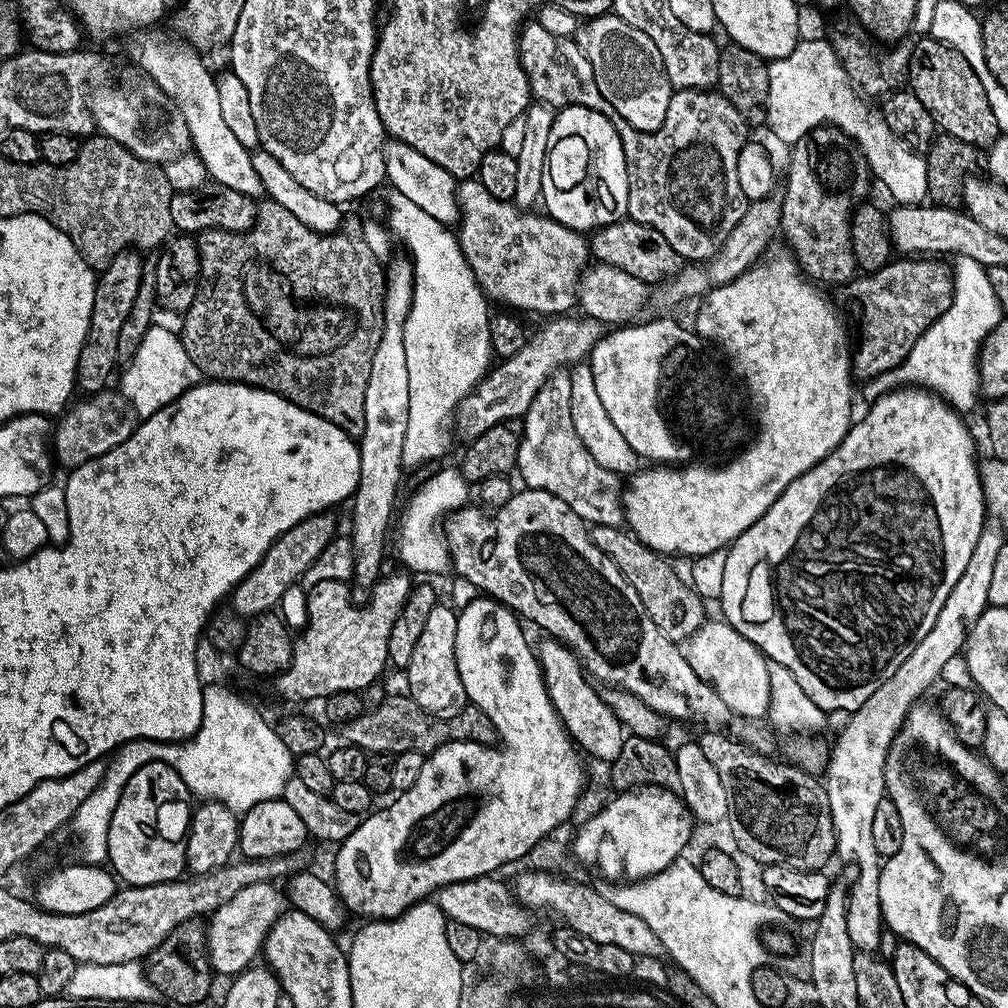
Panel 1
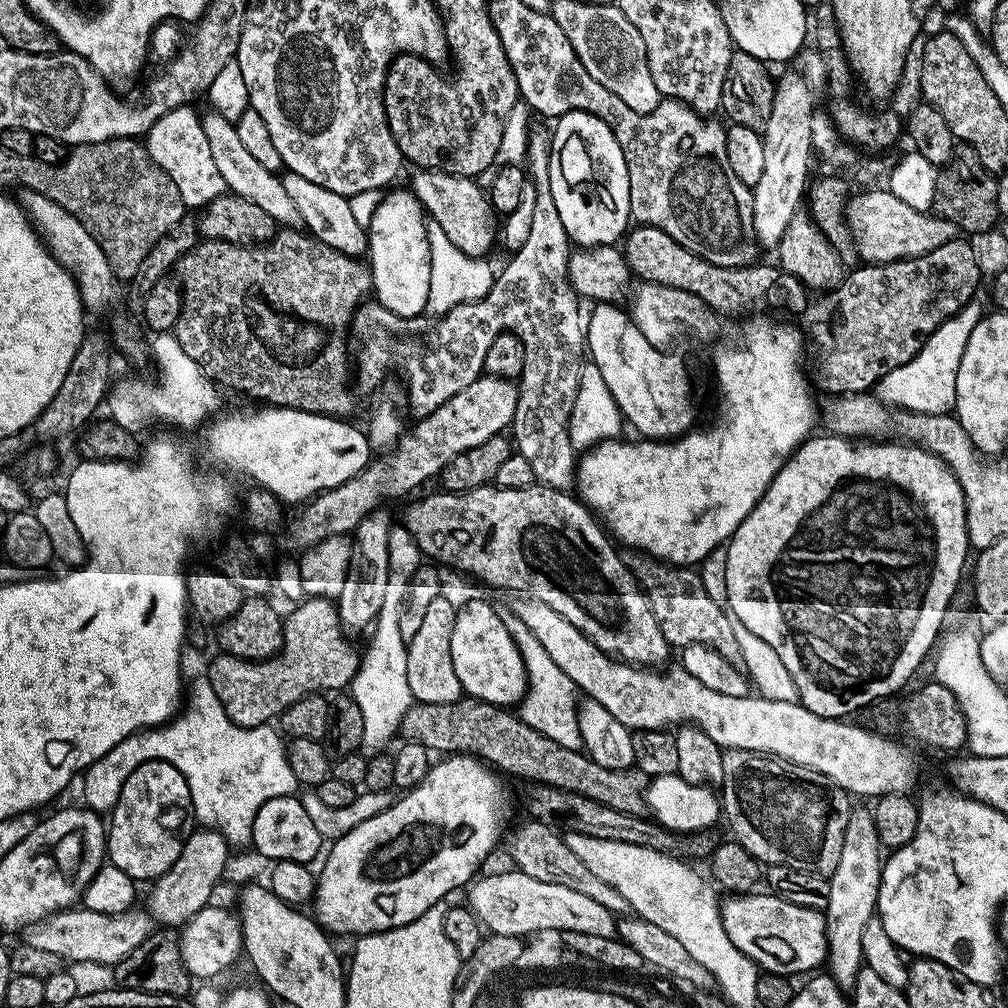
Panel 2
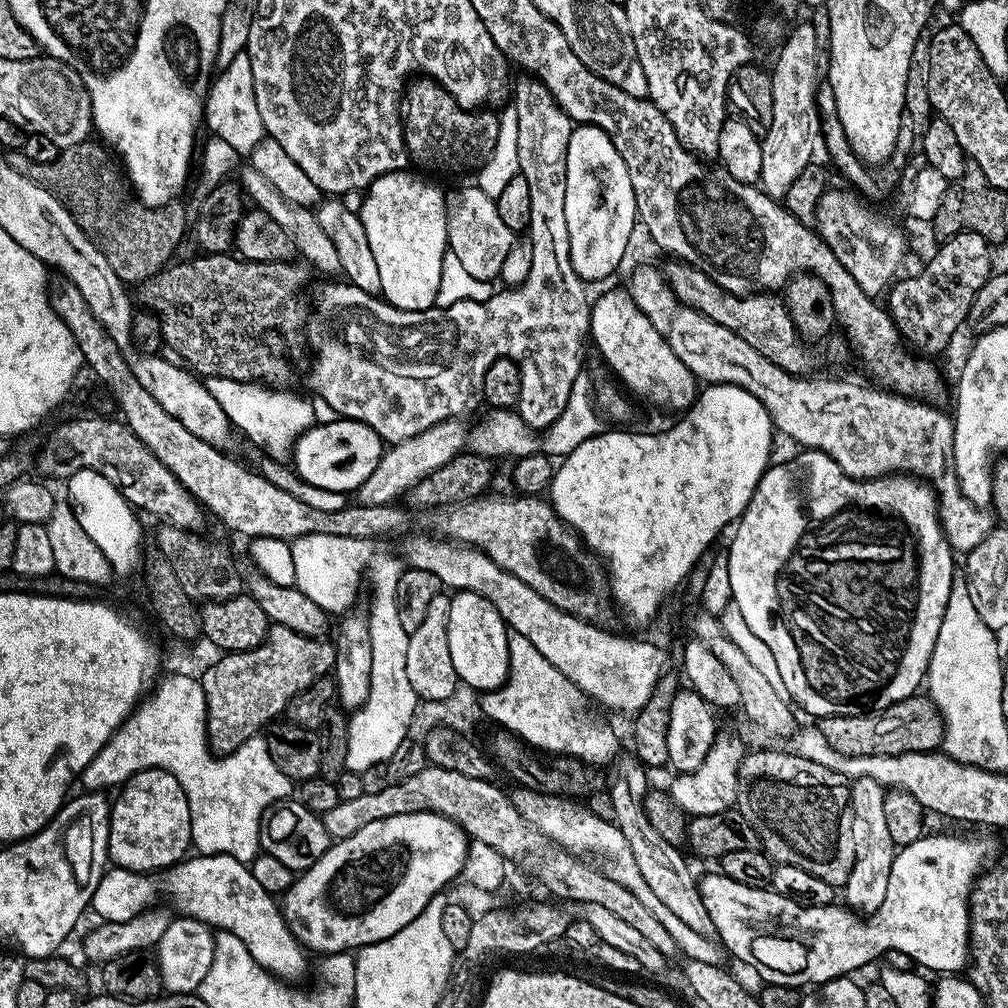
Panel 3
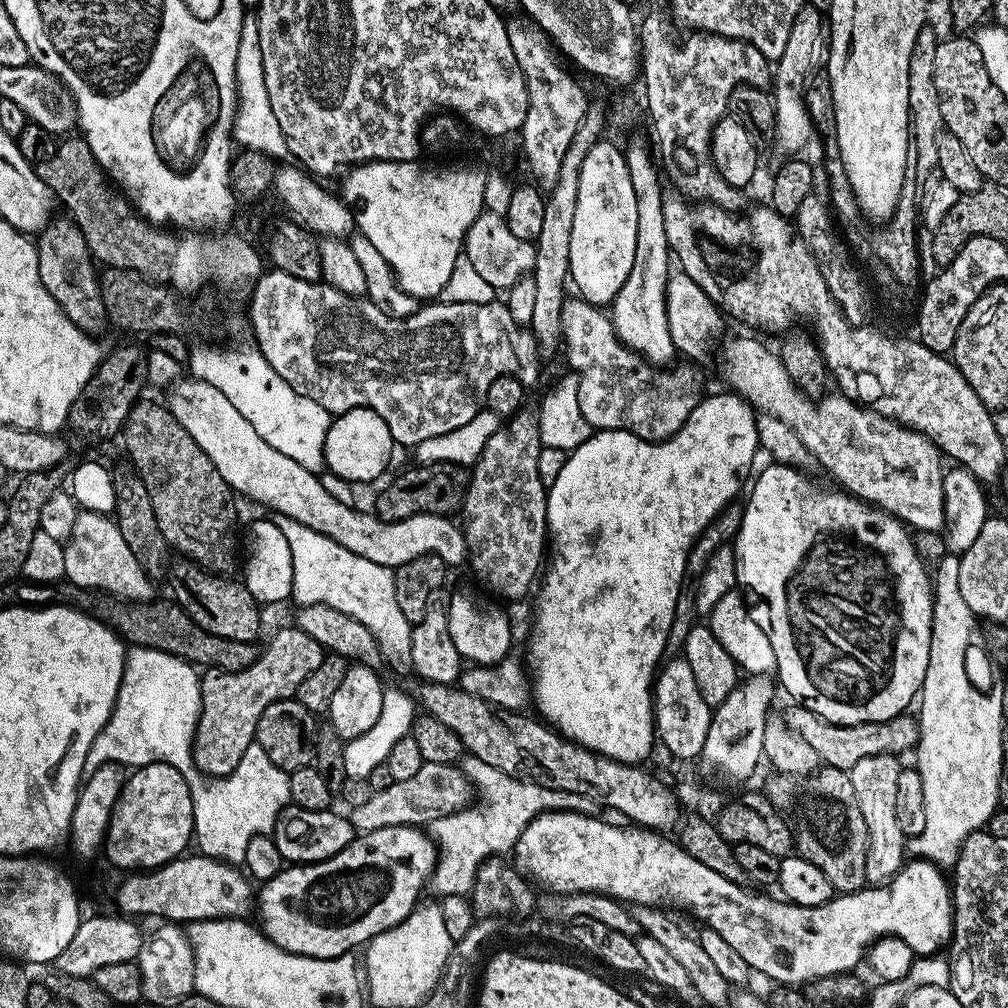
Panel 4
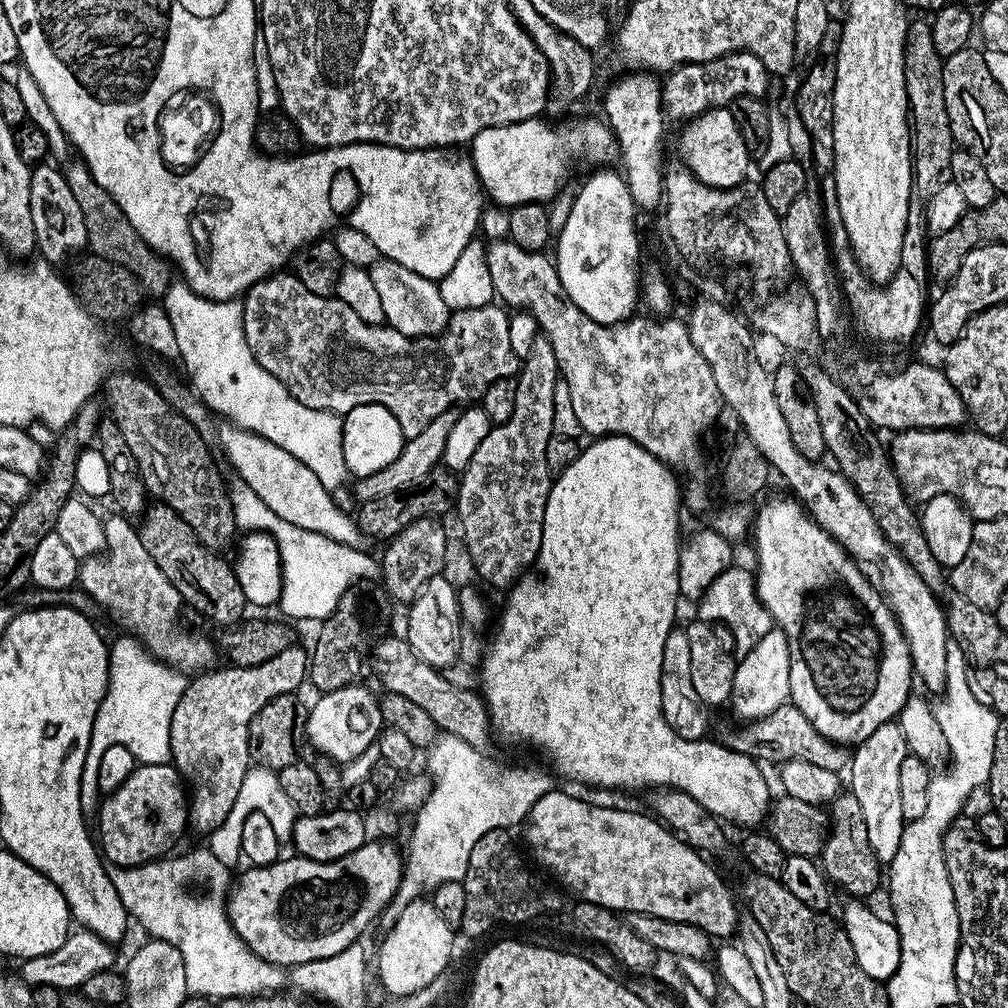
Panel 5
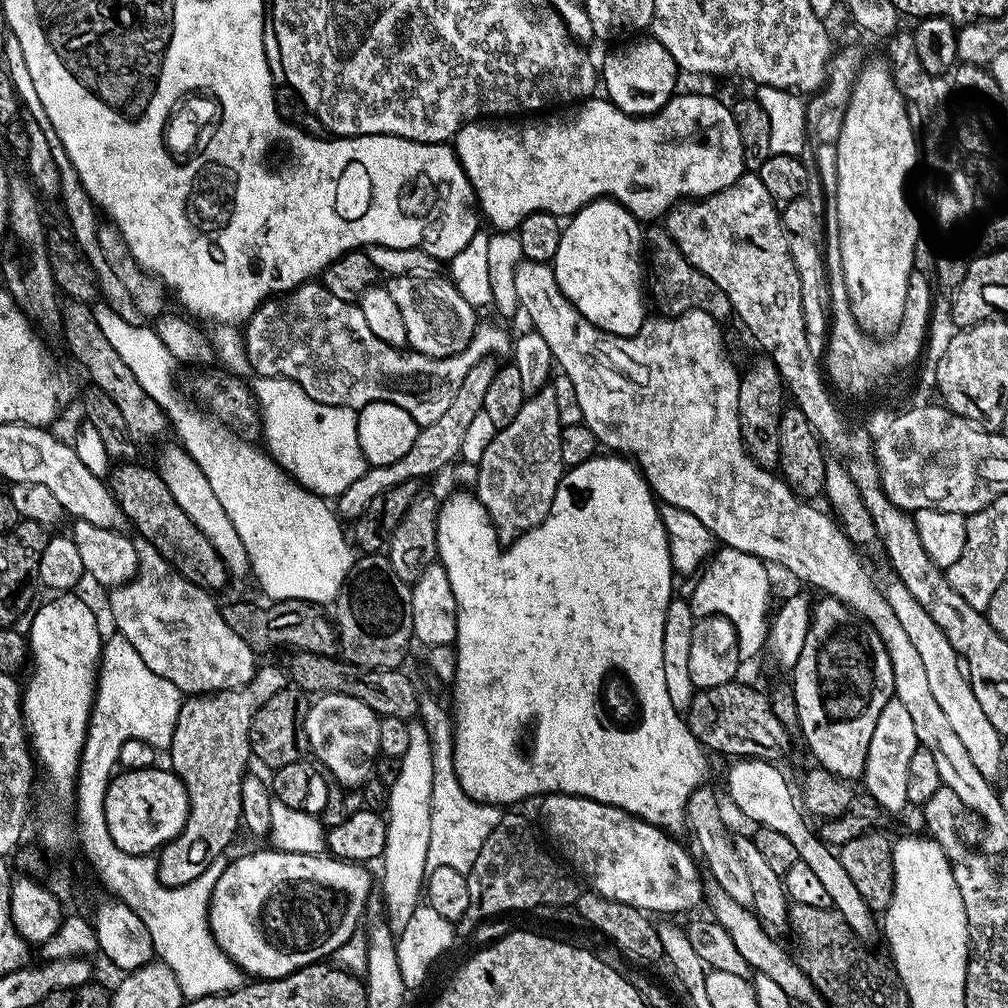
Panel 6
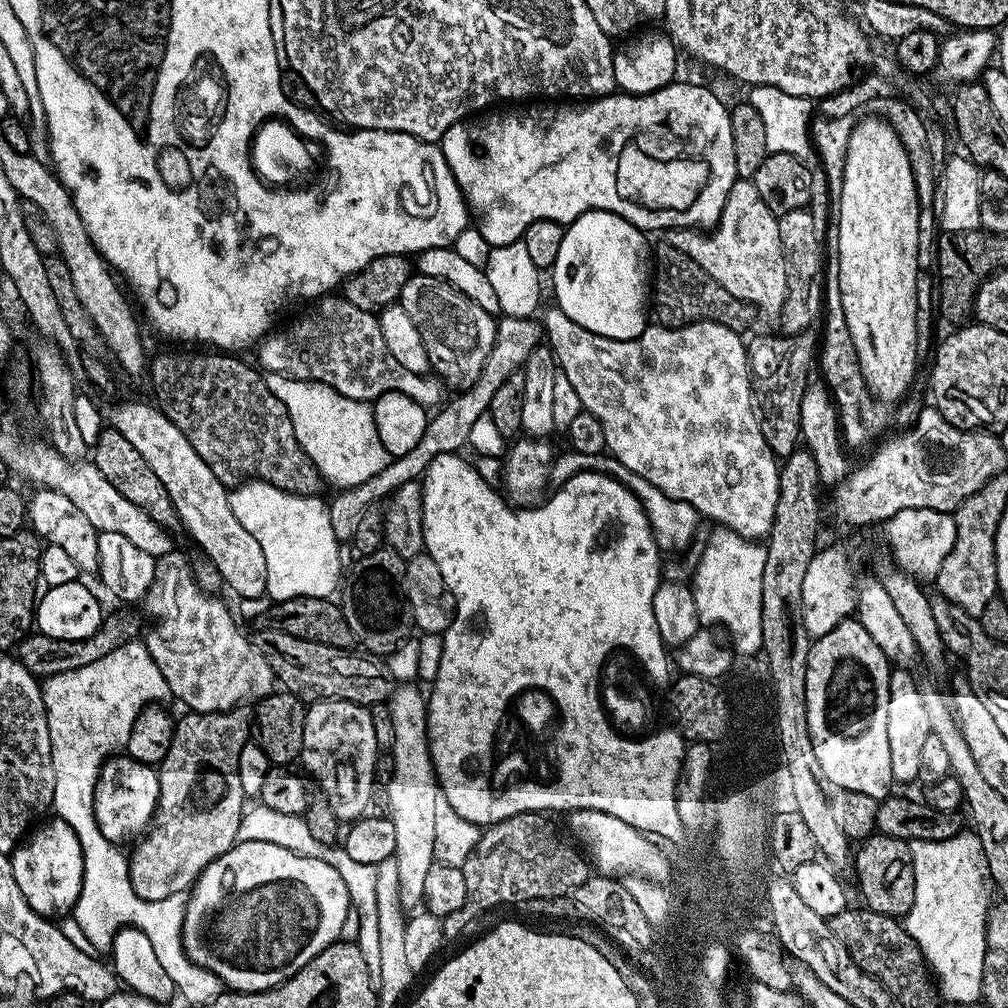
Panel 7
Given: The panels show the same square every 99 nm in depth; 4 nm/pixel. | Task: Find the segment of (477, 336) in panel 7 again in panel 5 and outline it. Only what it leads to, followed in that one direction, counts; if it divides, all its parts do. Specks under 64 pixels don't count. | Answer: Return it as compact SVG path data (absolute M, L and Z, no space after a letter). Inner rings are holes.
M379 259L368 269L370 278L374 282L374 287L378 289L378 298L382 301L382 312L384 314L384 324L387 327L398 330L411 338L431 338L441 335L450 323L450 309L446 302L442 300L439 283L430 278L422 278L422 274L414 274L406 270L393 260Z

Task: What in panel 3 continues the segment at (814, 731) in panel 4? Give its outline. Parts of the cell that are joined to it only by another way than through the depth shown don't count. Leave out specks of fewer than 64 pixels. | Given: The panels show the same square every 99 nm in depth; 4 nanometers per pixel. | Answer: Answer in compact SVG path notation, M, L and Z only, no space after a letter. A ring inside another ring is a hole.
M917 694L902 702L853 716L826 716L818 724L822 738L845 756L897 756L907 752L935 752L944 742L944 720L936 703Z

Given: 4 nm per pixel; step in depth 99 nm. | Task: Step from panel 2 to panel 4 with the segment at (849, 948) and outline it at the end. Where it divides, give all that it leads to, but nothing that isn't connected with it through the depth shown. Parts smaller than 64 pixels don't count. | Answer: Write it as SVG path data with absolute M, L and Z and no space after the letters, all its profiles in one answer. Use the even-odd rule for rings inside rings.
M874 754L868 758L862 758L850 770L854 782L854 798L858 798L858 810L862 810L862 818L866 822L868 831L868 849L866 850L866 876L865 881L872 886L883 886L900 871L906 860L906 837L902 830L898 830L898 818L896 817L896 803L898 802L898 774L902 767L896 756L890 754Z

